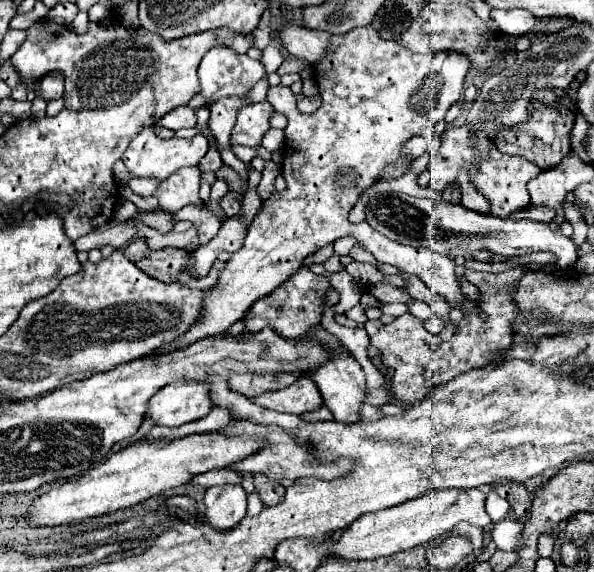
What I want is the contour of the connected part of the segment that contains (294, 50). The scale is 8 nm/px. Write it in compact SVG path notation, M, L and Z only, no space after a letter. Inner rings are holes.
M300 25L282 27L278 31L278 39L290 55L306 59L312 65L326 55L326 47L330 43L330 35L326 31L312 31Z

